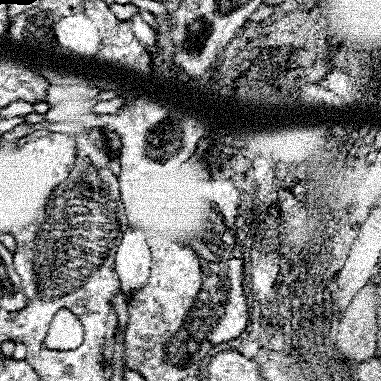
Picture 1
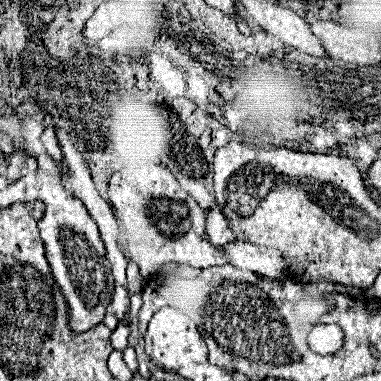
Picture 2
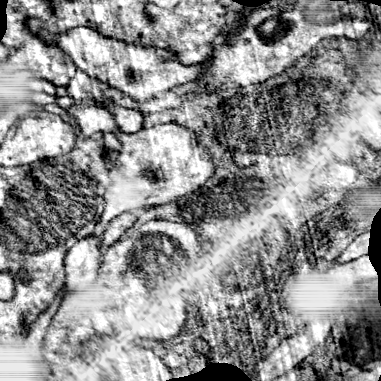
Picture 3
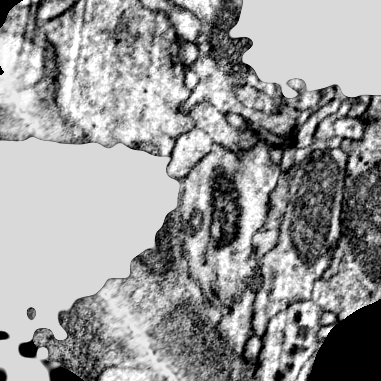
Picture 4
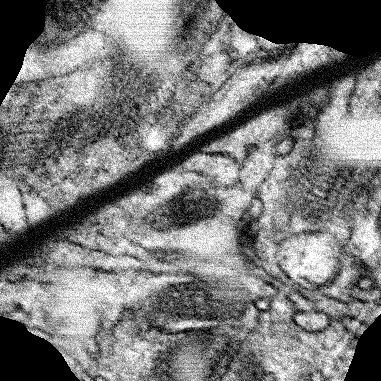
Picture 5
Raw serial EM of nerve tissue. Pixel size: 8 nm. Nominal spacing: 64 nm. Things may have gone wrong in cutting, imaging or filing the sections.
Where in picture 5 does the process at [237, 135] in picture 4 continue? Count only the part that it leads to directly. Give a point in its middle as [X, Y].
[255, 170]

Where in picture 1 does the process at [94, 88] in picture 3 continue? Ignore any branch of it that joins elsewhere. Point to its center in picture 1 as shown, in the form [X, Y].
[55, 96]

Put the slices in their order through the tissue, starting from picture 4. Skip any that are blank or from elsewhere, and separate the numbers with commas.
4, 5, 2, 1, 3

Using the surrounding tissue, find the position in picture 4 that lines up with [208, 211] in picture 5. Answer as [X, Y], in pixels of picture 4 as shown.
[230, 167]

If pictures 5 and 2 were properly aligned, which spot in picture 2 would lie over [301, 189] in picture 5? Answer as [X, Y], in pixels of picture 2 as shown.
[230, 304]

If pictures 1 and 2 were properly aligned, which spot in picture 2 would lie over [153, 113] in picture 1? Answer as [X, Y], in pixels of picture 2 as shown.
[148, 228]

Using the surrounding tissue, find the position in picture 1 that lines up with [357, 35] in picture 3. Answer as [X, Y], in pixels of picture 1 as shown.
[273, 1]

